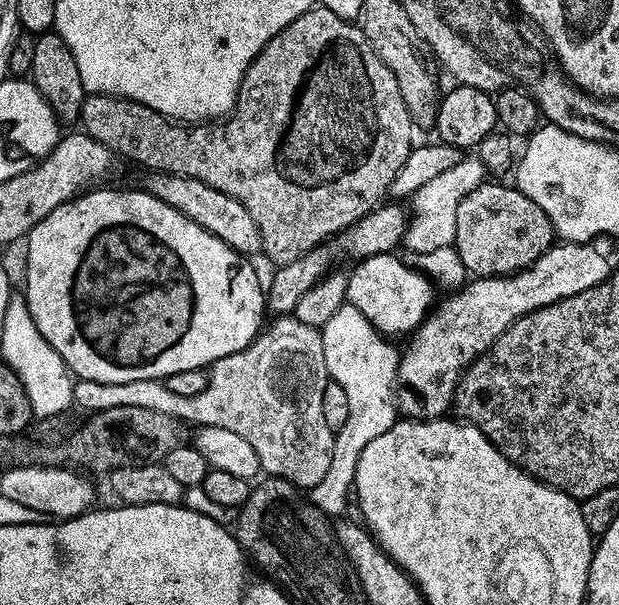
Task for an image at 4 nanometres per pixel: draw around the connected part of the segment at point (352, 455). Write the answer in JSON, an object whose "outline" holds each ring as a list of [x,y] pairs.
{"outline":[[[344,305],[335,316],[333,316],[332,320],[327,323],[327,326],[322,328],[323,333],[323,344],[325,345],[325,361],[327,362],[325,371],[328,376],[331,375],[335,378],[335,383],[337,386],[343,390],[343,395],[347,398],[347,424],[343,427],[343,432],[340,430],[335,437],[335,452],[333,453],[333,465],[329,469],[328,475],[325,477],[325,481],[321,481],[321,485],[317,485],[316,487],[310,488],[309,498],[312,503],[315,504],[316,507],[321,508],[323,514],[328,517],[336,517],[335,515],[343,515],[347,511],[347,502],[352,502],[353,492],[355,490],[355,470],[357,469],[357,465],[359,464],[359,454],[362,453],[365,449],[369,449],[369,445],[373,445],[377,441],[377,437],[381,437],[384,433],[389,433],[389,429],[393,429],[397,425],[397,418],[395,419],[395,415],[397,416],[397,380],[399,378],[399,361],[400,356],[398,354],[391,355],[391,347],[386,343],[385,340],[382,339],[381,336],[375,332],[376,324],[372,322],[370,318],[366,319],[365,316],[362,315],[361,312],[358,311],[358,306],[355,305]]]}

